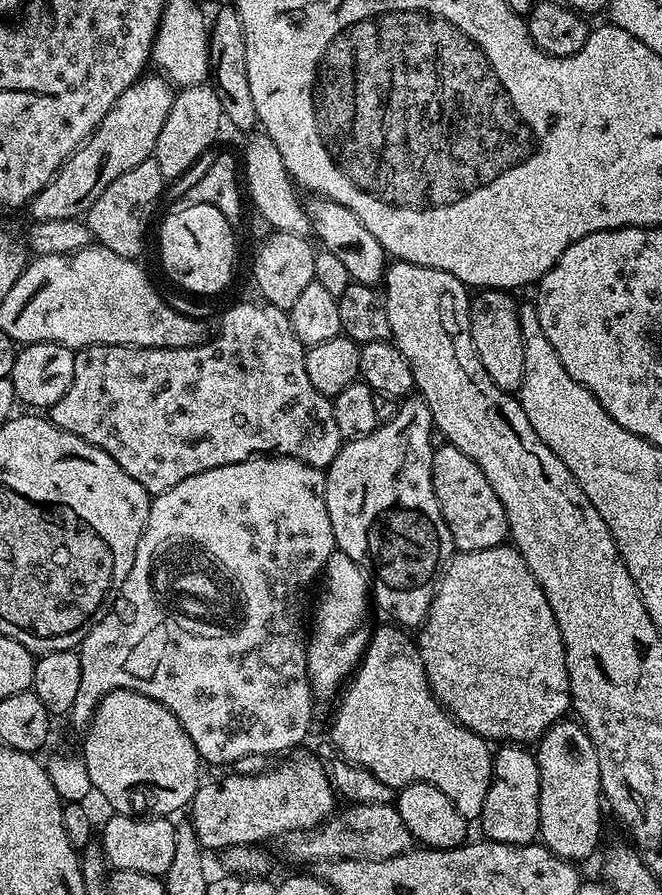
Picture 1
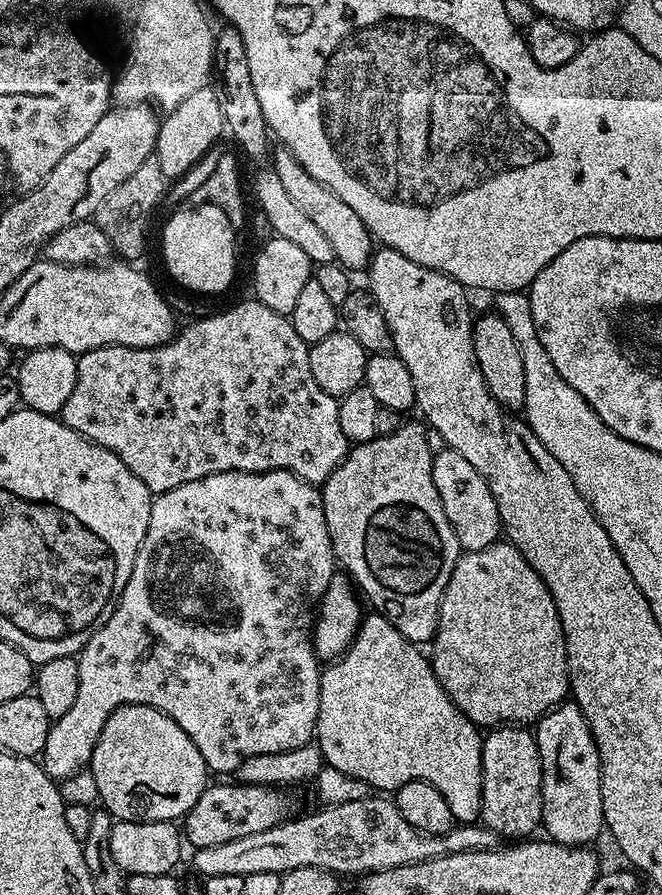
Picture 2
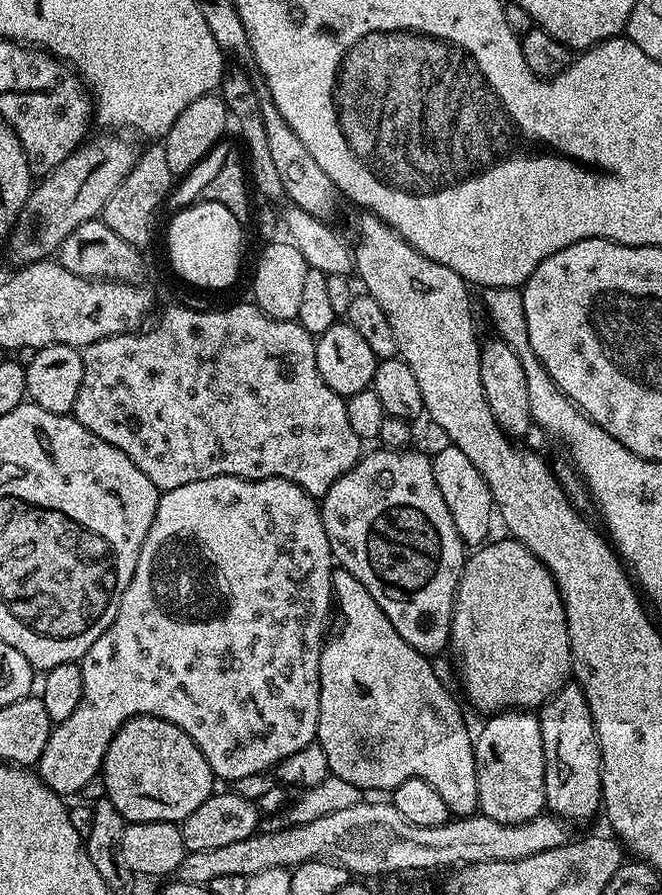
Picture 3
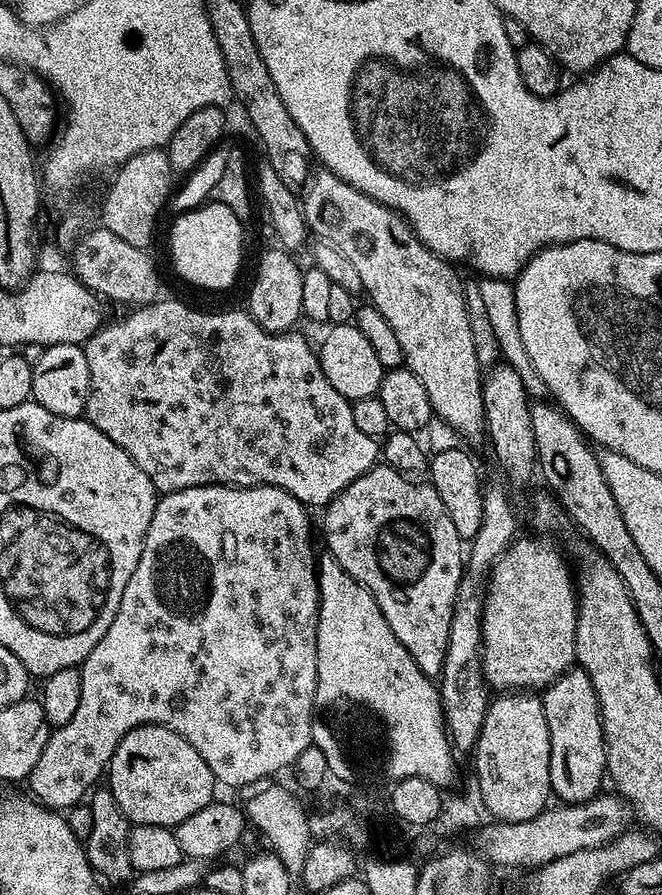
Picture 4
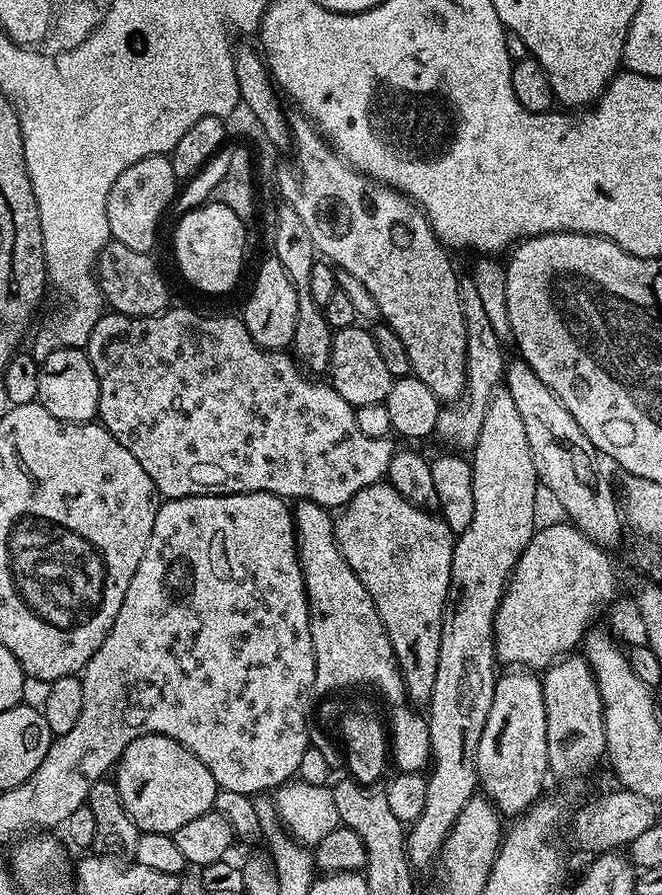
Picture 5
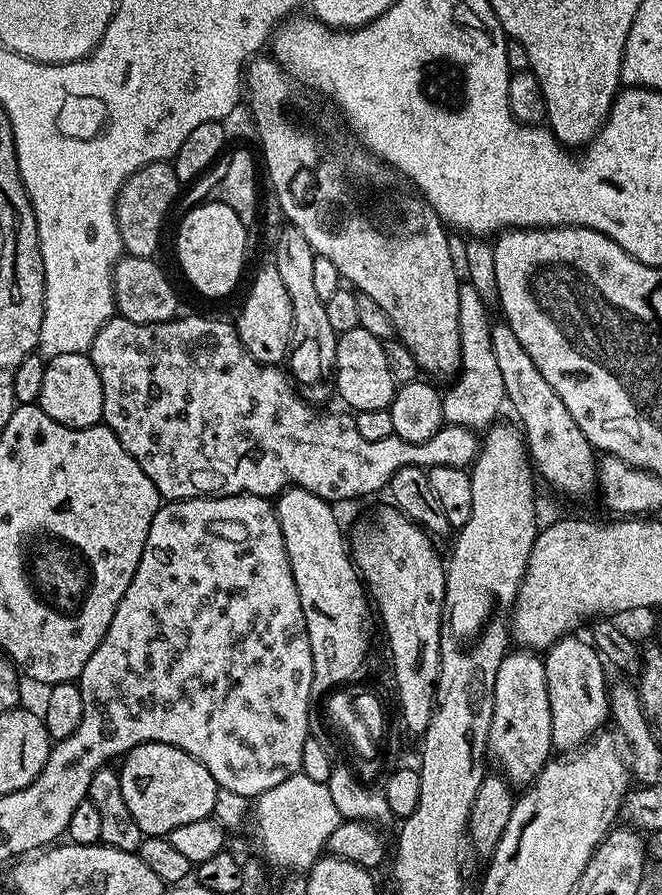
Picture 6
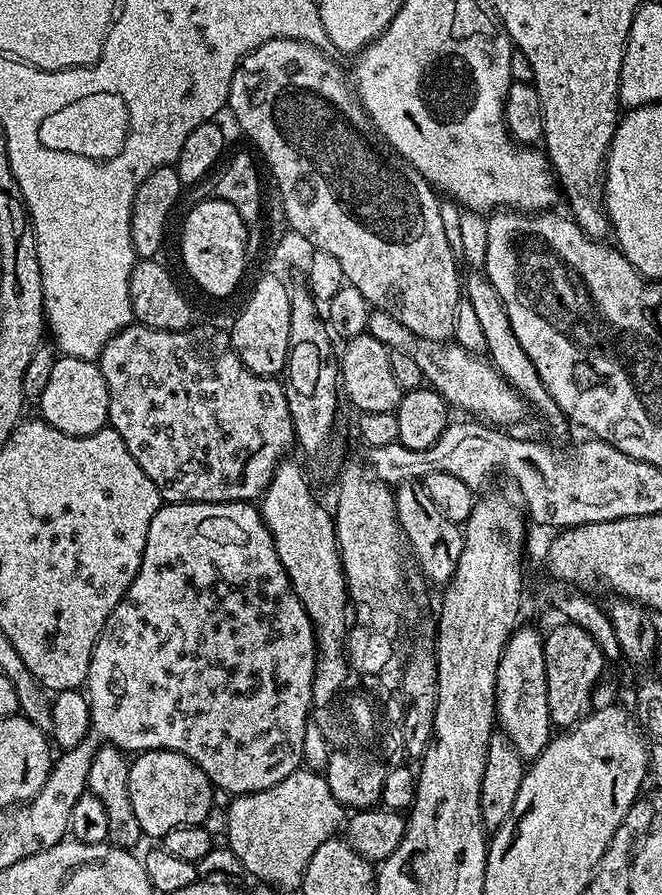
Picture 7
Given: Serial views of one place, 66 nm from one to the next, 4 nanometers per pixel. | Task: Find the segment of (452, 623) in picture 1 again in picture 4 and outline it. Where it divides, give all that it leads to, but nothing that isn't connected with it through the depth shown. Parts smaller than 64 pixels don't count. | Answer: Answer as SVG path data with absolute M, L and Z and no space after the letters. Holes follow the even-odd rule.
M517 538L512 545L492 563L486 576L486 587L482 592L480 614L480 665L484 671L484 683L492 690L543 690L553 684L569 668L576 664L576 586L570 564L563 560L554 549L540 540Z

